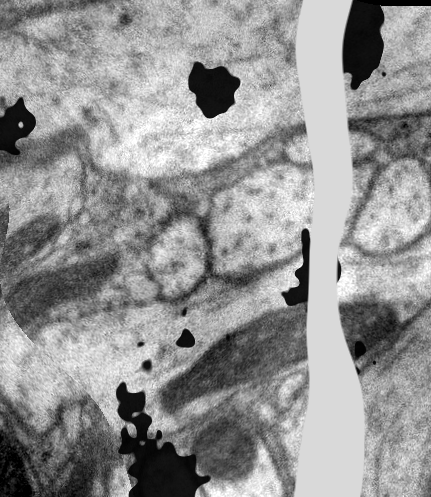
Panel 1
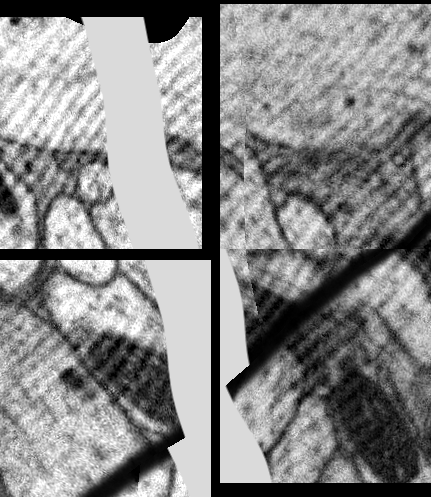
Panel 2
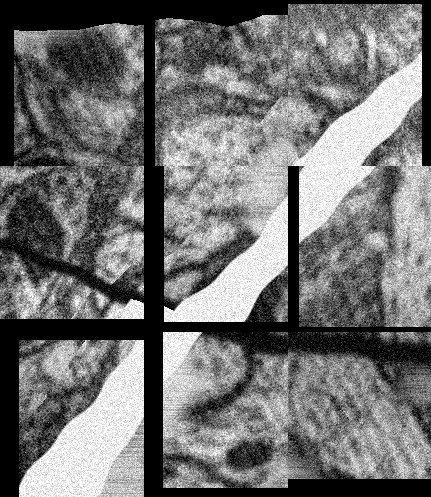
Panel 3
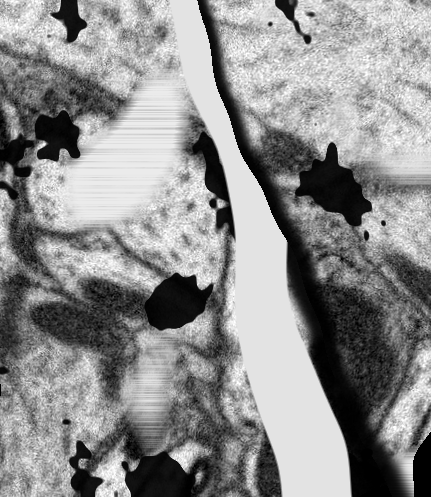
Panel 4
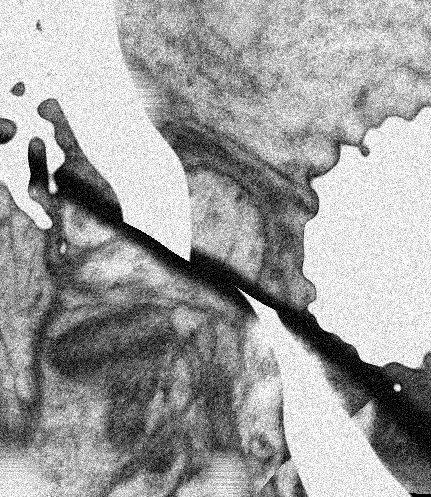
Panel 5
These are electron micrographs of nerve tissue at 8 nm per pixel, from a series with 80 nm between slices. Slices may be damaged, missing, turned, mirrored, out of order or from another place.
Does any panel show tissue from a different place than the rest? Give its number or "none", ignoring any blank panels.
3

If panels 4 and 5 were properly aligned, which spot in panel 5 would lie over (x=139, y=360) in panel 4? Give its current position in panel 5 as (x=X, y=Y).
(x=171, y=355)

